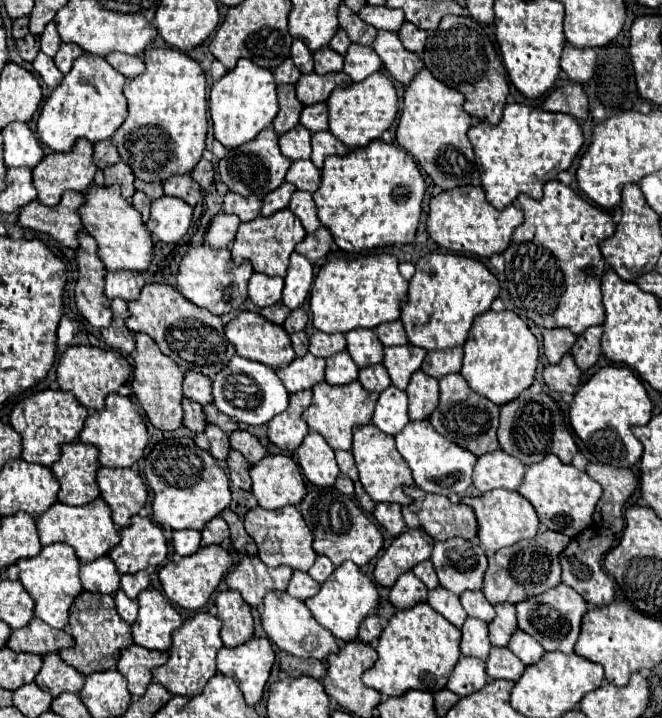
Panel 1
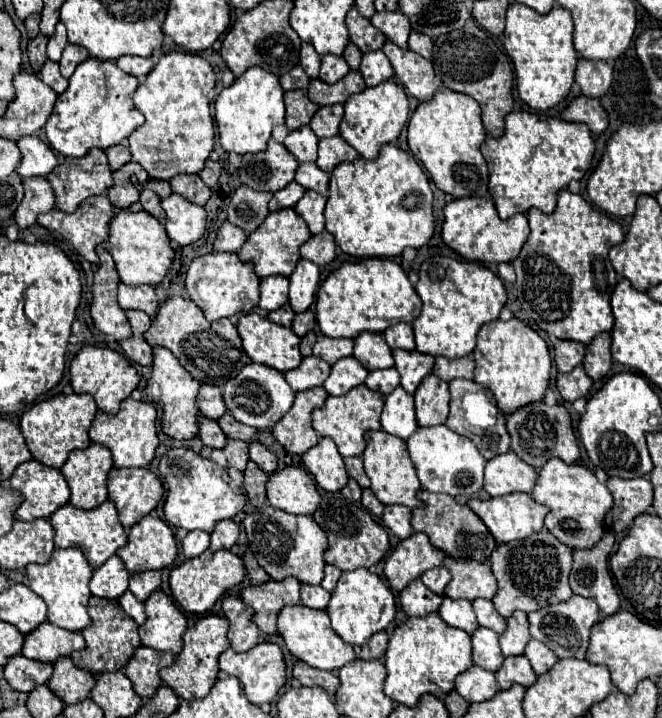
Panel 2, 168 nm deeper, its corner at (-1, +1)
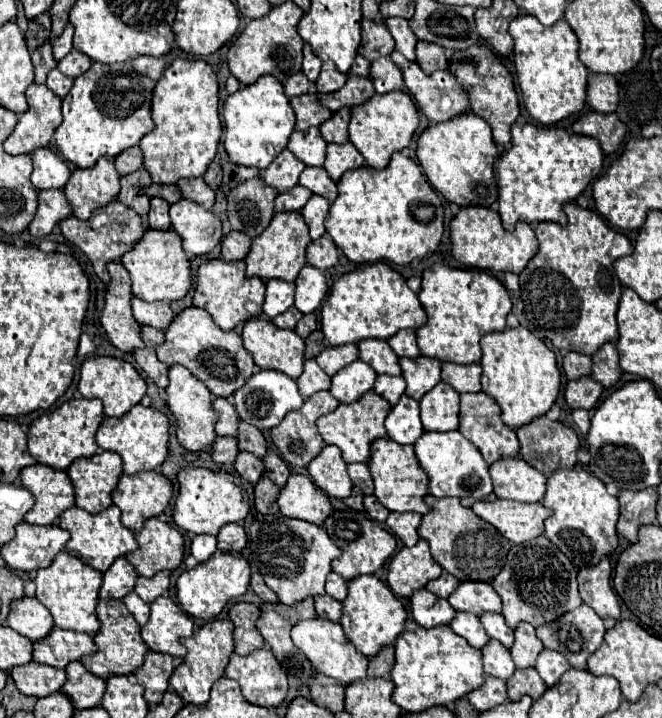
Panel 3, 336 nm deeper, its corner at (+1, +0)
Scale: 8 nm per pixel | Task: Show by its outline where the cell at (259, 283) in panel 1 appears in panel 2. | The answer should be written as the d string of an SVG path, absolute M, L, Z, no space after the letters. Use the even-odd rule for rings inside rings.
M267 276L261 280L261 302L259 306L267 312L279 310L289 298L289 278L285 276Z

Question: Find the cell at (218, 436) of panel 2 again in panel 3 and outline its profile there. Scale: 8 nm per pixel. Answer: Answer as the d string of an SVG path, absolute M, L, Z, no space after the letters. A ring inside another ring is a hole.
M217 437L211 447L211 457L217 463L233 463L237 455L237 439L235 437Z

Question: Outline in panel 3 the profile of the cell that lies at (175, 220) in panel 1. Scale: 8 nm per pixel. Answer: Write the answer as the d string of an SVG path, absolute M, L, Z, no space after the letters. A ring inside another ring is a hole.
M179 199L169 207L169 215L173 231L181 235L183 249L189 253L189 259L213 251L213 247L223 237L221 219L195 201Z

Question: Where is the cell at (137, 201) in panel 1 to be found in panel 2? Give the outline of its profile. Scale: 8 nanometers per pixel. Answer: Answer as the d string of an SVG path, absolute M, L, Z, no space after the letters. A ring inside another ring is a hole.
M143 188L141 190L141 204L143 204L143 210L149 212L151 216L155 216L157 220L163 222L163 208L161 208L161 198L151 192L149 188Z

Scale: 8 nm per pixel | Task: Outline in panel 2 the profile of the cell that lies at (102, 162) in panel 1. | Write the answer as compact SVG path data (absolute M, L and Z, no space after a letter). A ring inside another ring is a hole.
M127 142L125 144L117 144L117 146L111 146L105 150L107 156L109 156L109 166L111 170L119 170L123 164L131 162L131 152L129 152L129 146Z

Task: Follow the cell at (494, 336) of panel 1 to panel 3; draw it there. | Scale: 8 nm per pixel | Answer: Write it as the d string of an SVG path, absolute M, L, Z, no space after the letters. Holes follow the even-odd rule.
M515 327L487 333L481 337L481 351L481 385L483 391L493 395L493 399L499 403L505 425L517 429L551 409L561 387L561 373L557 369L555 353L529 329Z

